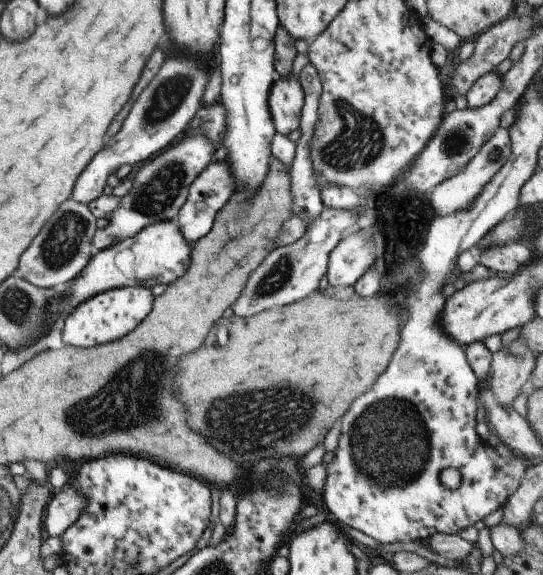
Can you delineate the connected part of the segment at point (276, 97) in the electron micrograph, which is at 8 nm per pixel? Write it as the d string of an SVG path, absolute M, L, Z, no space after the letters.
M292 74L279 76L268 92L268 112L275 132L288 136L288 132L298 129L300 106L304 100L298 78Z

